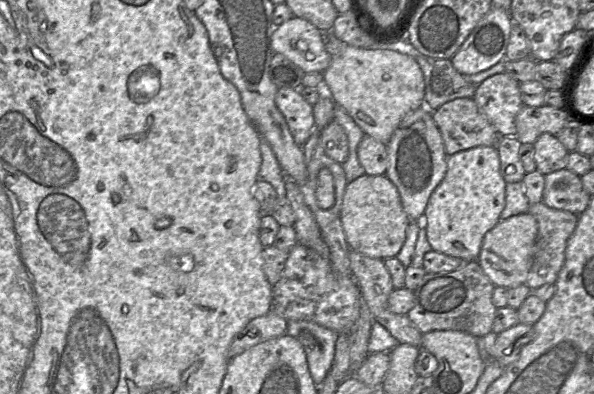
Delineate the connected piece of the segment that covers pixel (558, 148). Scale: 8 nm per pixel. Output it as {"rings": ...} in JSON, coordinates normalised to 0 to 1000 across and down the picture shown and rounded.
{"rings":[[[914,338],[897,368],[902,431],[911,442],[921,444],[955,424],[958,386],[936,343]]]}

